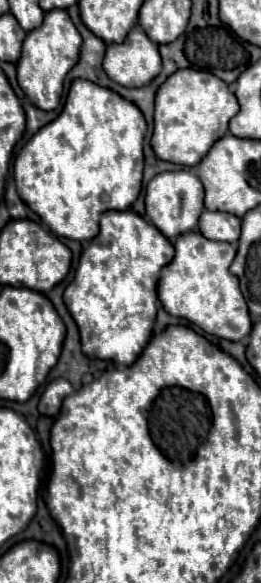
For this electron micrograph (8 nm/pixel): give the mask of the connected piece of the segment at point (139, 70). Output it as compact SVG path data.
M135 25L123 43L107 45L105 73L119 85L143 87L161 71L161 57L157 45Z

